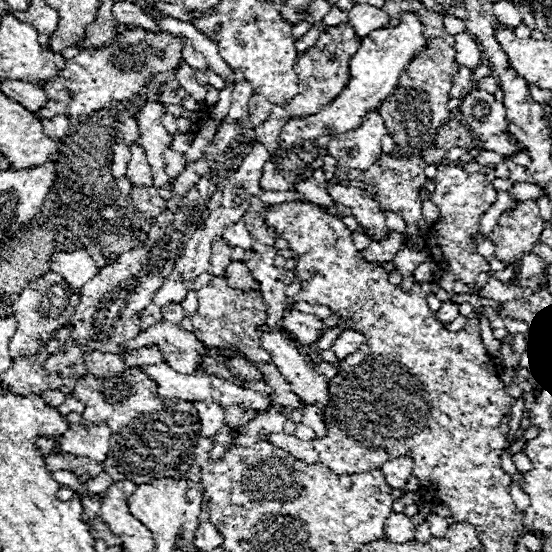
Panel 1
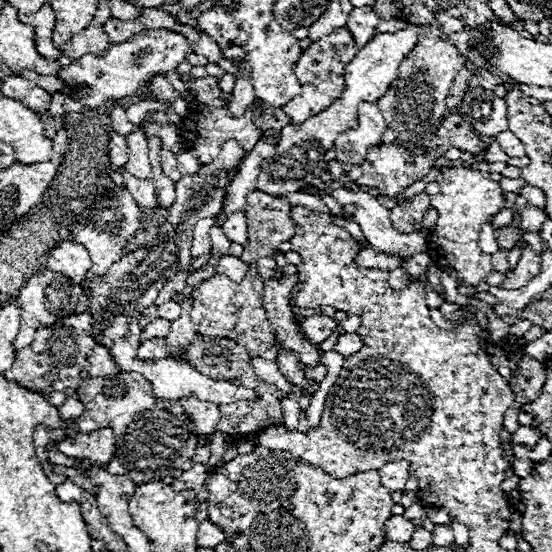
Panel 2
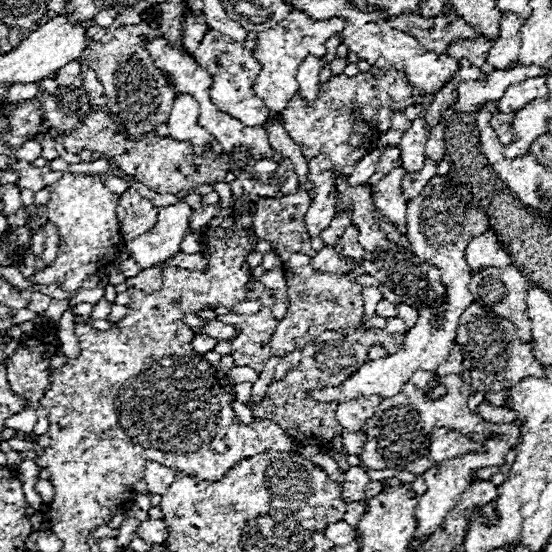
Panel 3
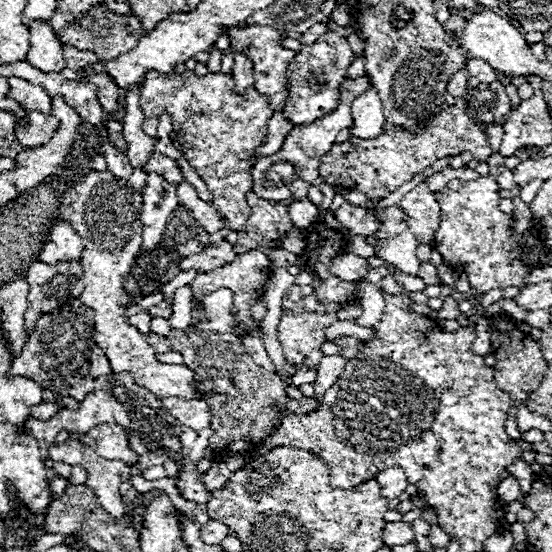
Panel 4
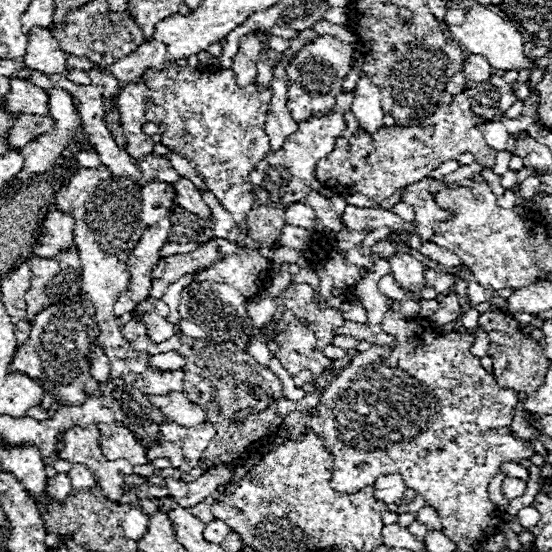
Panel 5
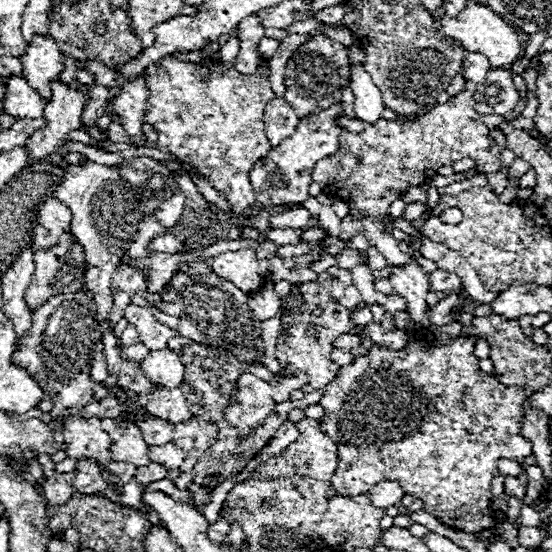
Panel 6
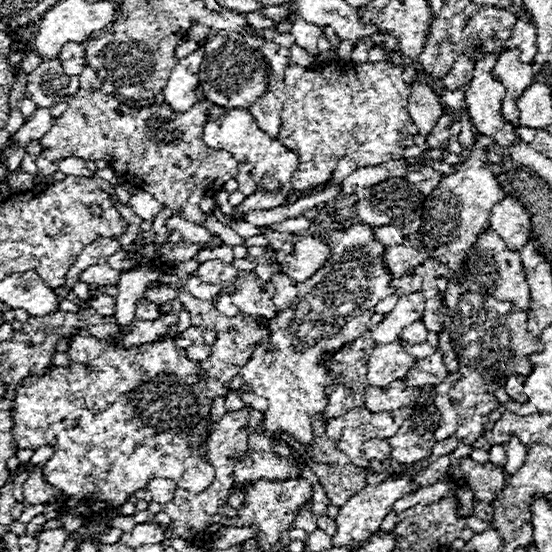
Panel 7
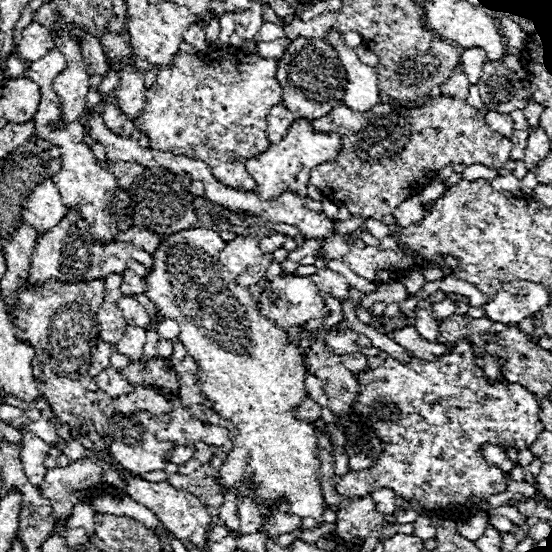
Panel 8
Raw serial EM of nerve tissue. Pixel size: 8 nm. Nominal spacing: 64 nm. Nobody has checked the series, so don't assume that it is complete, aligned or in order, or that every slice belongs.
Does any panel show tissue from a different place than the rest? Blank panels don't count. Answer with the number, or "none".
none

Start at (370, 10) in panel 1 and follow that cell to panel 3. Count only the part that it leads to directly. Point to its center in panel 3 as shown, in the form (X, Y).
(194, 26)

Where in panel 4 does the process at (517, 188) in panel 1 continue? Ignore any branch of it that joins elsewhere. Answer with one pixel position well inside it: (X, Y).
(548, 200)

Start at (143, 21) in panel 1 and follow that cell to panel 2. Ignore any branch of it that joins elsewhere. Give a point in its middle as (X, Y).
(125, 11)

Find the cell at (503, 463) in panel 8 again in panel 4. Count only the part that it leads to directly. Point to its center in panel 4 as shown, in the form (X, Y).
(525, 475)

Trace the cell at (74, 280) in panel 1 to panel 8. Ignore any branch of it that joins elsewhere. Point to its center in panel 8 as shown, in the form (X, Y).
(43, 208)

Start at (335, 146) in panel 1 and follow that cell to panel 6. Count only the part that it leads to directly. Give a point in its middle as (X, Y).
(369, 104)

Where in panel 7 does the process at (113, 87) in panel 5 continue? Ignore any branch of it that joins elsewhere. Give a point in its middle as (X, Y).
(462, 69)

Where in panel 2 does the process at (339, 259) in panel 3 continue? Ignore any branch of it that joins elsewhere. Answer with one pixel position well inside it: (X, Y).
(234, 267)

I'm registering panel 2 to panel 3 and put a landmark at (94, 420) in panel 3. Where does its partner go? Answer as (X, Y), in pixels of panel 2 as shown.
(457, 420)

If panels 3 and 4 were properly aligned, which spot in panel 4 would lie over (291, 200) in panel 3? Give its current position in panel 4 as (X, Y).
(260, 200)

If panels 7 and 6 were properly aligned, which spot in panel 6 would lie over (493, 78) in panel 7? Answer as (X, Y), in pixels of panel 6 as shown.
(63, 71)

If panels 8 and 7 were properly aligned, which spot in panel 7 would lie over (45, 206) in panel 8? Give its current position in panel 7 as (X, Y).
(511, 213)

